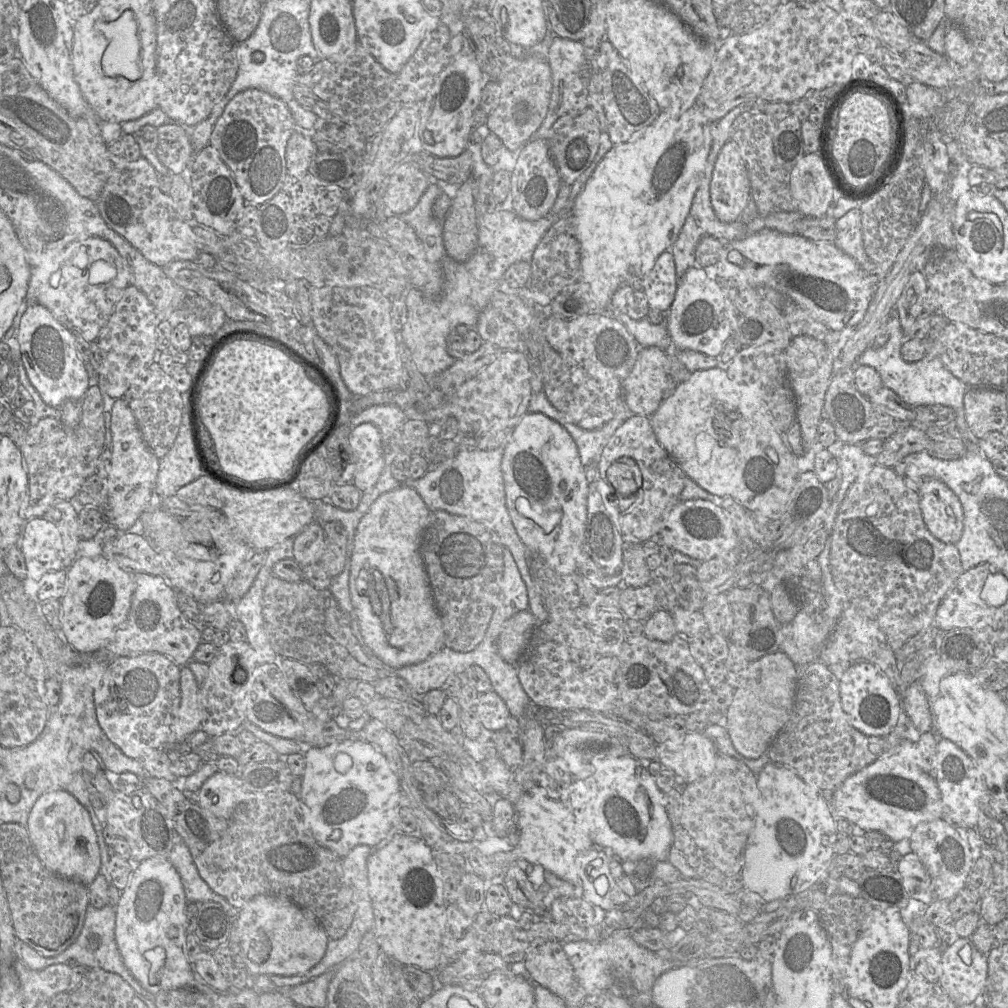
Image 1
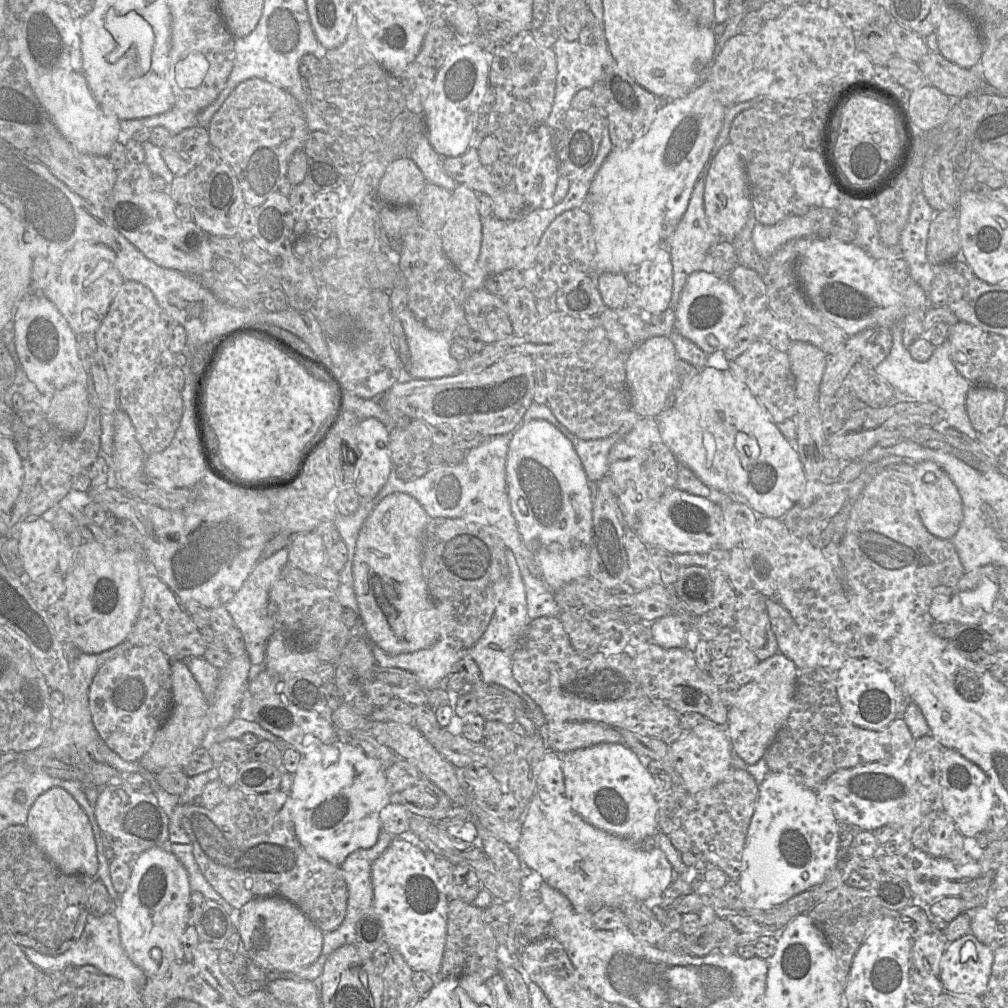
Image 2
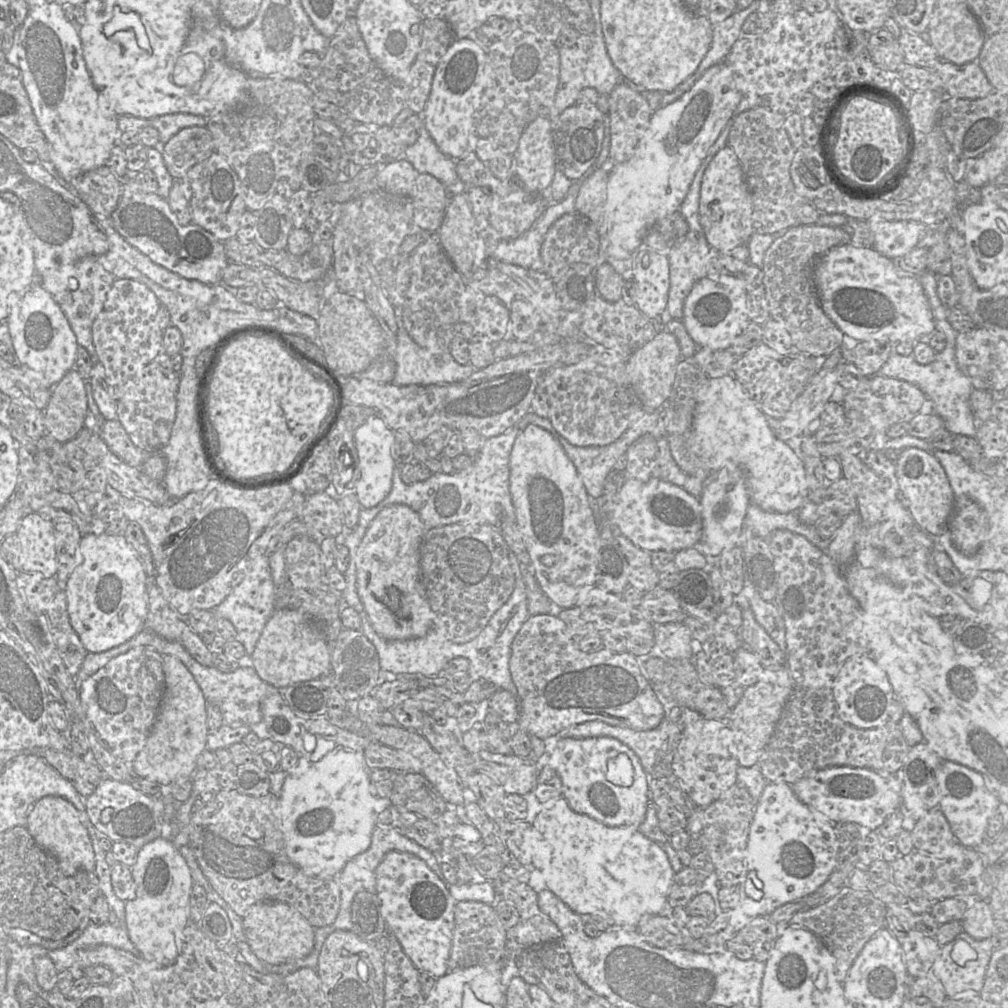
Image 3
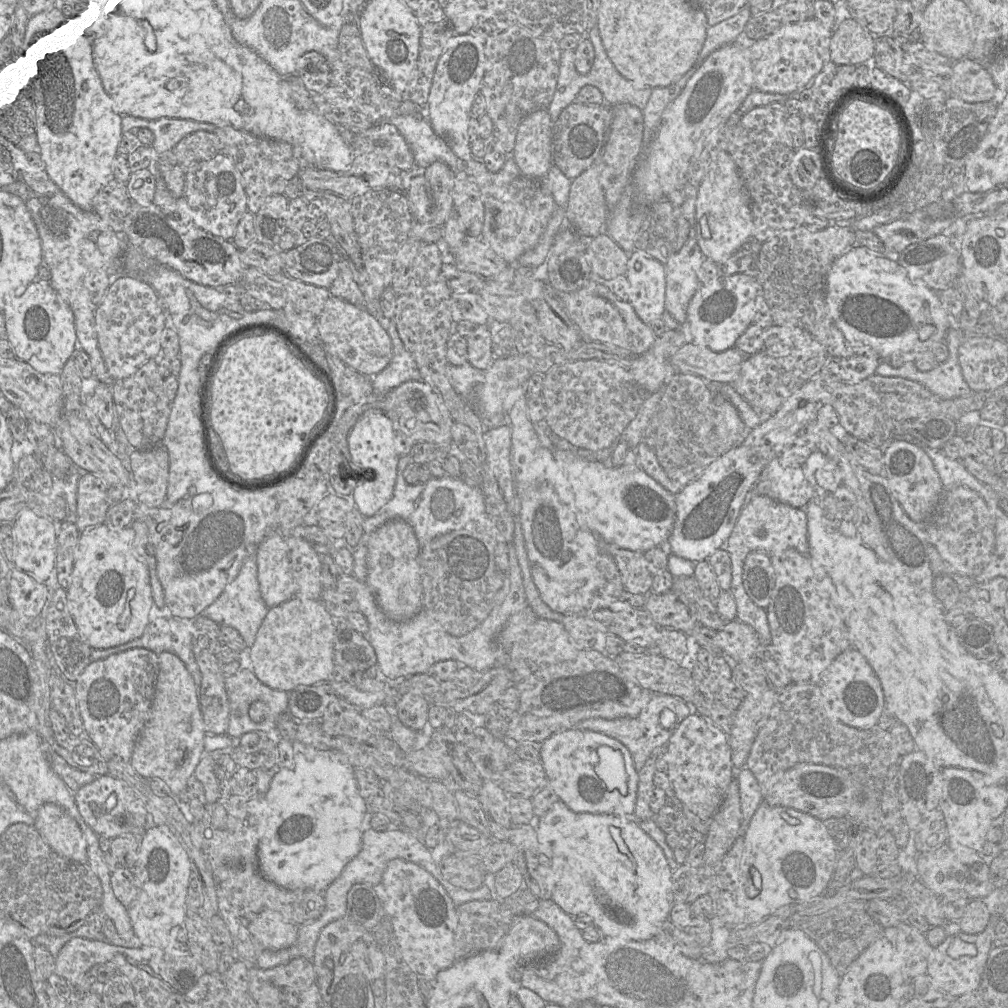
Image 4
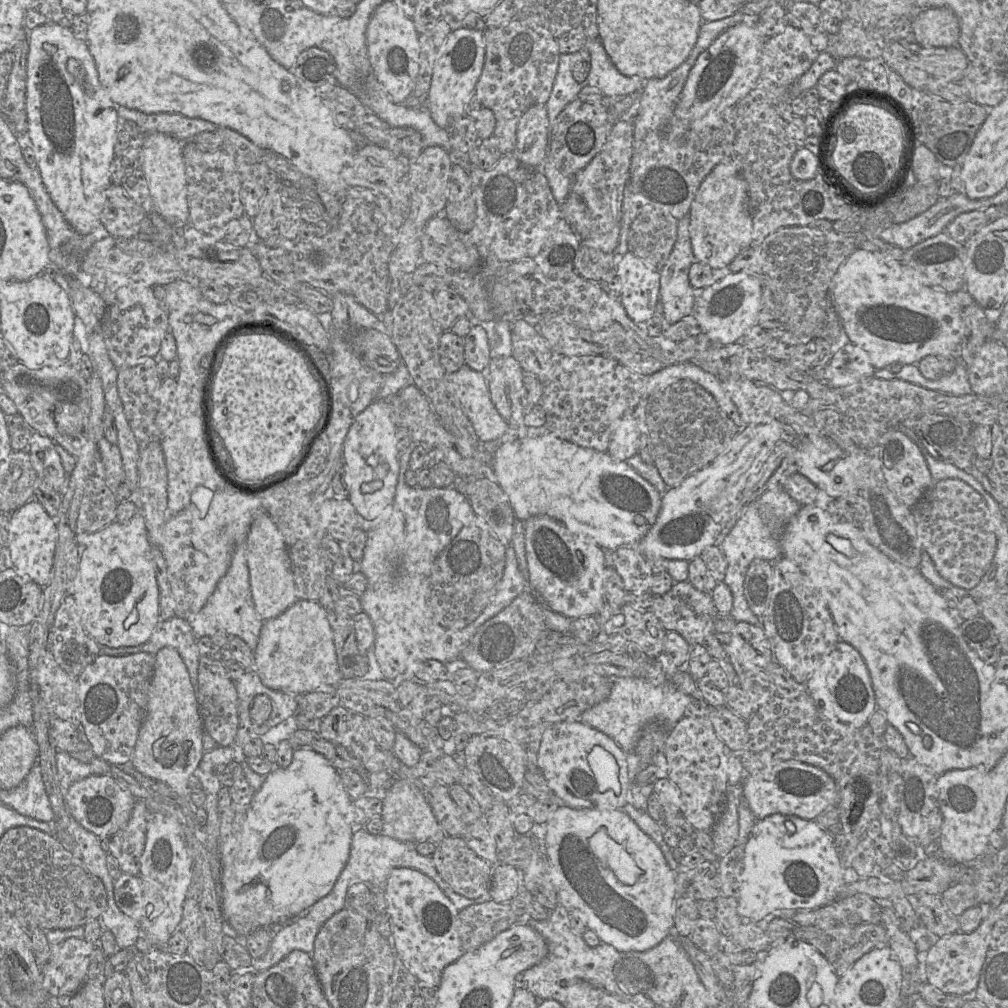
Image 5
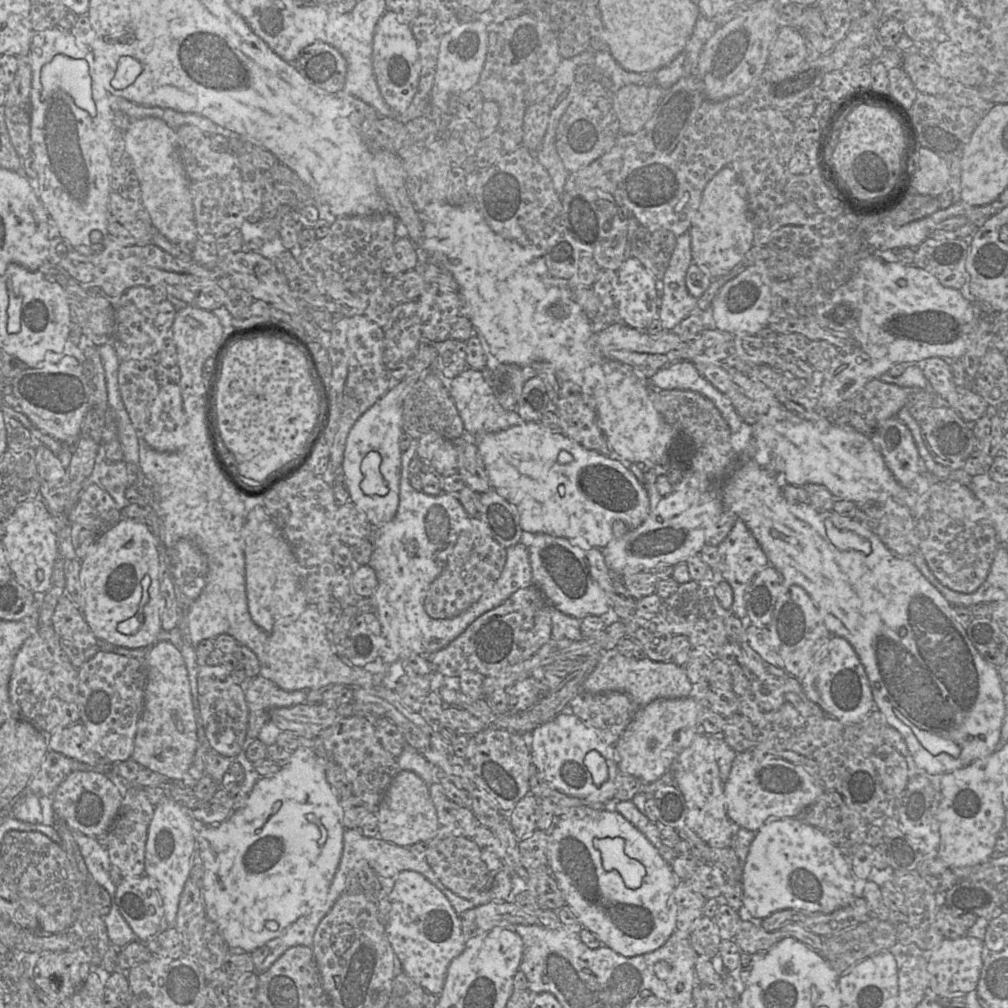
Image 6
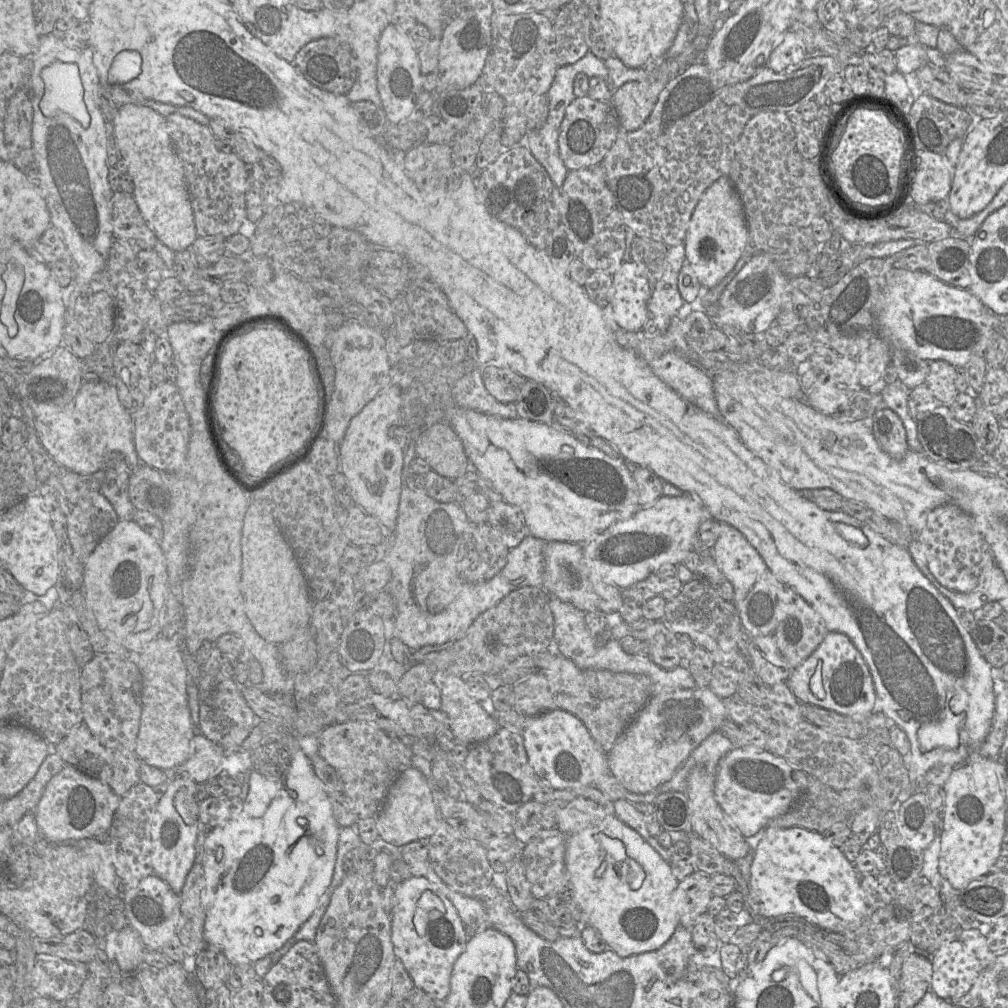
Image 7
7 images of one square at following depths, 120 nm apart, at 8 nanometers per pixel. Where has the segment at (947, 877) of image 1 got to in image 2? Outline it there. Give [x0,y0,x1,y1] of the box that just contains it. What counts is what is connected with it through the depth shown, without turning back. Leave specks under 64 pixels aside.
[911,810,967,859]

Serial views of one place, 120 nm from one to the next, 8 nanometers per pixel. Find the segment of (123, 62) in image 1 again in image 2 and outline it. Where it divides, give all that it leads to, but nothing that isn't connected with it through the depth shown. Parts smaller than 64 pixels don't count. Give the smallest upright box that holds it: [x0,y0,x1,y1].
[105,7,154,77]

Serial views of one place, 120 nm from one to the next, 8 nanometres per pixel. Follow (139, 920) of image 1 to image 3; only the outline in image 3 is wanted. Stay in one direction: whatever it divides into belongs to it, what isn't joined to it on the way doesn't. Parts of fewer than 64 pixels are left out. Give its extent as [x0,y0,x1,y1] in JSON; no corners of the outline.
[124,837,194,965]

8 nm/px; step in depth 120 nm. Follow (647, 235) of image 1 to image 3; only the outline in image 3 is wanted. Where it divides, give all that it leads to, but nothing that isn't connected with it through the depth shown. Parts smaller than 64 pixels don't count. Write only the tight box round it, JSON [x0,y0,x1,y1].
[598,62,742,262]

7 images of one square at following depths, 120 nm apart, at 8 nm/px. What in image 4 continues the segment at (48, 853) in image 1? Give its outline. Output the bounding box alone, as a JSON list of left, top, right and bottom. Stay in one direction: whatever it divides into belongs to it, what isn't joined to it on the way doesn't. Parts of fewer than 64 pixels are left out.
[34,803,87,863]

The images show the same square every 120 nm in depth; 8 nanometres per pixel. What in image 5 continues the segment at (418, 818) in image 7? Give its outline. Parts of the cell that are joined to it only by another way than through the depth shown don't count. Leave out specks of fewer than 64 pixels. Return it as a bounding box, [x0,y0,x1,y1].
[381,778,447,844]

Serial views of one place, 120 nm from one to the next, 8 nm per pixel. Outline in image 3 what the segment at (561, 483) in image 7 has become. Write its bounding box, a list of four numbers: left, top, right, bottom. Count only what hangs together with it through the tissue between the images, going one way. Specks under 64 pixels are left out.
[612,478,703,553]

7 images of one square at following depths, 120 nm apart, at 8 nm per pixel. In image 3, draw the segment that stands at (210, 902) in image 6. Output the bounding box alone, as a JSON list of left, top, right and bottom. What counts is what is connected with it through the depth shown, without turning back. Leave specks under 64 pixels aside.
[276,741,377,878]

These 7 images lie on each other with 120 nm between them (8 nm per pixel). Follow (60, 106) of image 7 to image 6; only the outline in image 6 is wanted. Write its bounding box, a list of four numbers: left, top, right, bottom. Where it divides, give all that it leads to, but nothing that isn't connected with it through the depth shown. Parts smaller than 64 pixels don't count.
[41,54,96,117]

